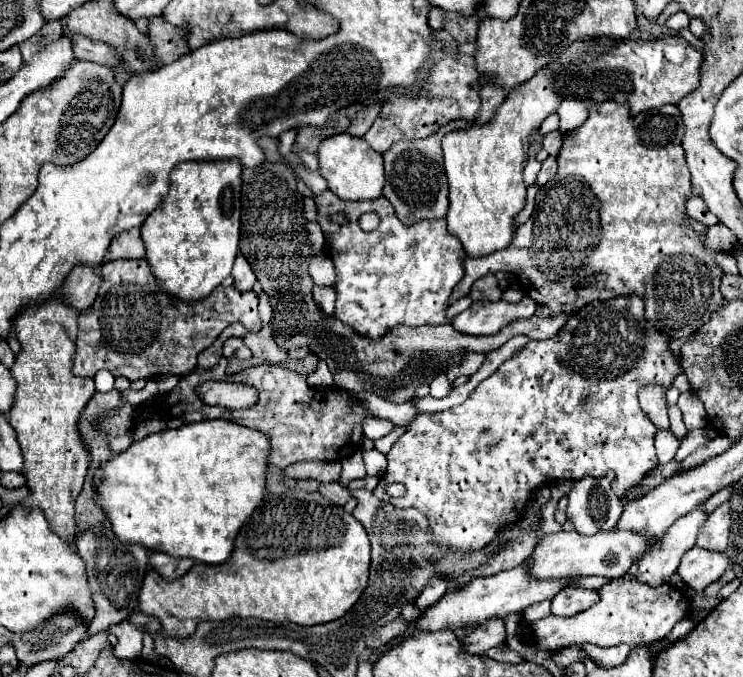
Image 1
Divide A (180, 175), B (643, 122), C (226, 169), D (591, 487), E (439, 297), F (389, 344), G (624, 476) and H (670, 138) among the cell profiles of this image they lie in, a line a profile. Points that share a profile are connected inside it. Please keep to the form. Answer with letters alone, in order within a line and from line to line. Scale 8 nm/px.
A C
B H
D
E
F
G

